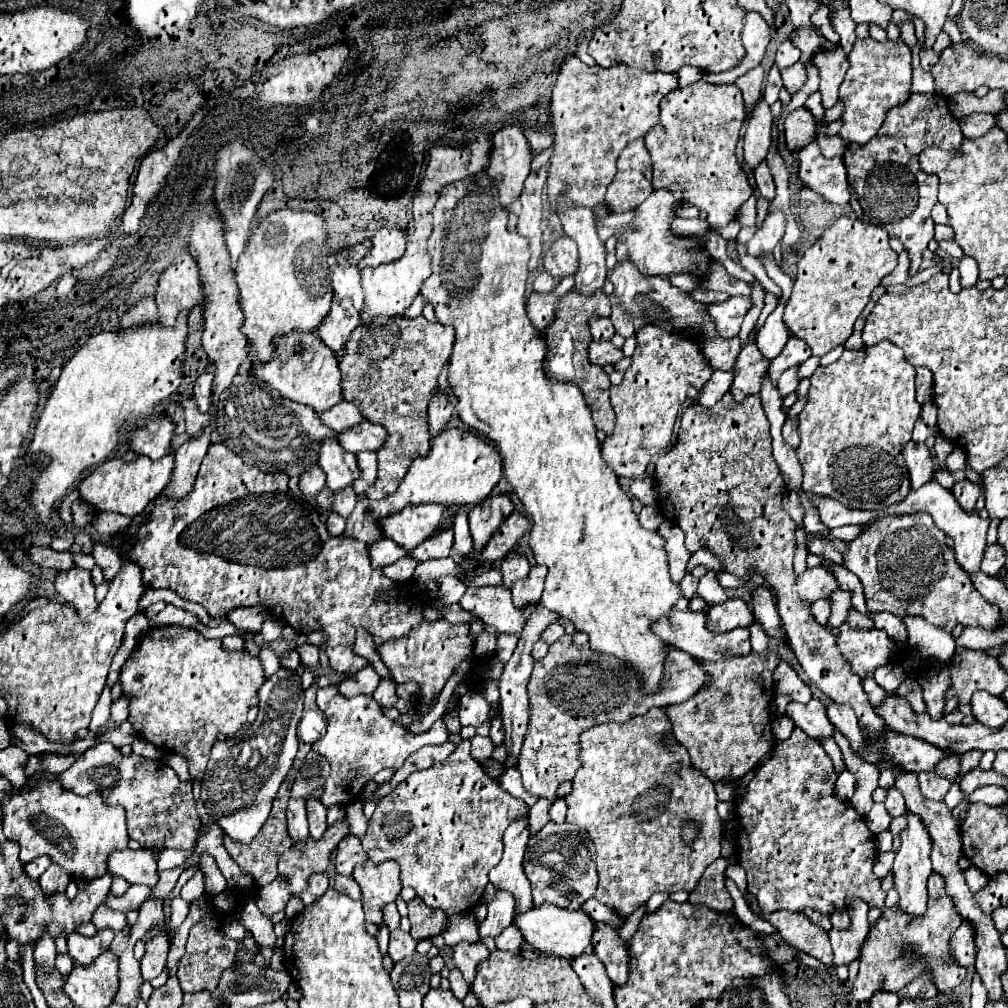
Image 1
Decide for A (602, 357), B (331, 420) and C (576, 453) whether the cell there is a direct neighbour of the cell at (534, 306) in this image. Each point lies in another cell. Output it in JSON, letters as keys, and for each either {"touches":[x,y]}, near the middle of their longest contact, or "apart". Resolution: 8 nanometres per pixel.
{"A":"apart","B":"apart","C":{"touches":[531,319]}}

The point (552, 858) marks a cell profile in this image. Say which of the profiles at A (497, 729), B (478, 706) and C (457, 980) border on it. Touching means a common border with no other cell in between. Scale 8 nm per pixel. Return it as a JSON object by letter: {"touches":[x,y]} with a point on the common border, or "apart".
{"A":"apart","B":"apart","C":"apart"}

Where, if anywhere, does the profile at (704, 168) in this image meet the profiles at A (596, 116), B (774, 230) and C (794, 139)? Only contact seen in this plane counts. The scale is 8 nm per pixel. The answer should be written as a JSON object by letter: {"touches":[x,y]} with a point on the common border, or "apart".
{"A":{"touches":[659,111]},"B":"apart","C":"apart"}

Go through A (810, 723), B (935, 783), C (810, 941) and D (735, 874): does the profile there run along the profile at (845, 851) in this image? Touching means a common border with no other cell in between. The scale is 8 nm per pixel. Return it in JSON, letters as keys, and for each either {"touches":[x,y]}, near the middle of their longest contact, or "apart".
{"A":{"touches":[807,734]},"B":"apart","C":{"touches":[767,911]},"D":{"touches":[745,874]}}

